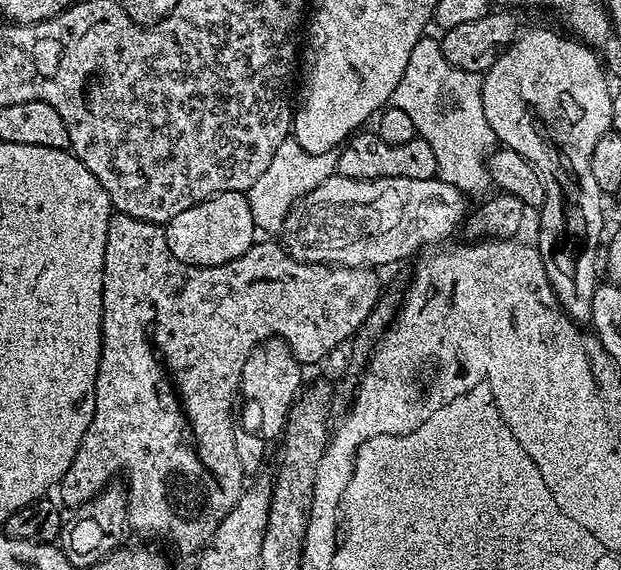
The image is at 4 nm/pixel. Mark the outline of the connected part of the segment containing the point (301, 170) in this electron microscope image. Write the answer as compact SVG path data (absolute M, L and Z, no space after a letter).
M292 138L285 140L283 146L279 146L279 150L275 150L275 158L271 158L271 166L267 166L263 178L259 178L259 182L255 182L255 186L251 186L247 193L254 229L261 231L262 228L265 234L280 233L293 204L299 198L313 192L315 186L319 186L323 181L328 180L336 171L336 151L311 156L307 150L303 150L299 146L297 140Z

